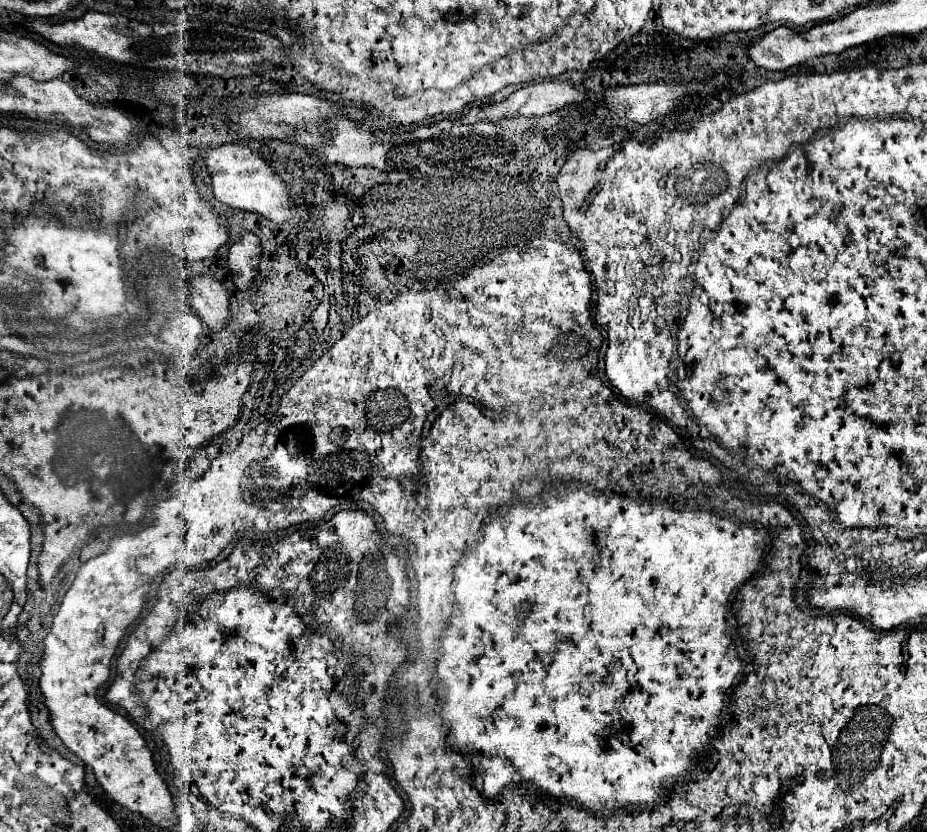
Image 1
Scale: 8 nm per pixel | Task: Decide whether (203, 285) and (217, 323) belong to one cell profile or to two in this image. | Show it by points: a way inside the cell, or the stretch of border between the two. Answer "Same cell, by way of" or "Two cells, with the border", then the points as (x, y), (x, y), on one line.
Same cell, by way of (217, 317)

